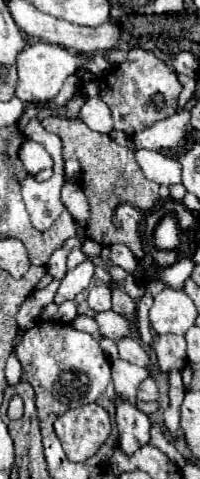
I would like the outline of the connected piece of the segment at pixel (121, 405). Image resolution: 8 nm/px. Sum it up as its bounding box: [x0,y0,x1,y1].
[115,394,149,454]

